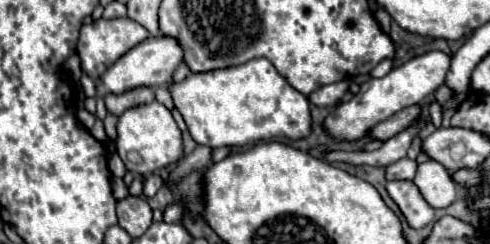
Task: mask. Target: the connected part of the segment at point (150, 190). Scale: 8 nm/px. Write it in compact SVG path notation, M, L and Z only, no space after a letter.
M158 175L146 177L146 181L144 181L144 195L146 195L146 197L154 197L162 185L164 185L164 183L162 183L162 179L160 179Z

